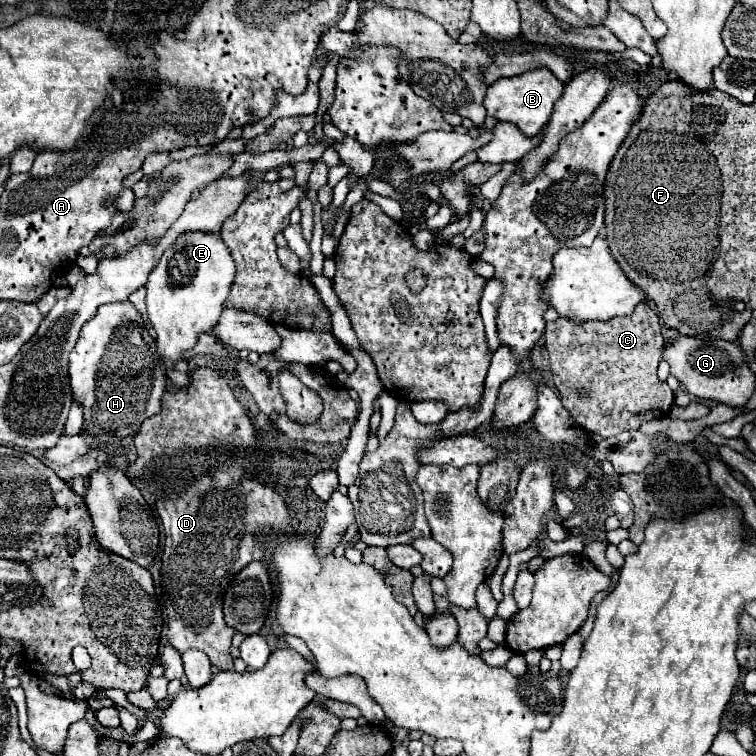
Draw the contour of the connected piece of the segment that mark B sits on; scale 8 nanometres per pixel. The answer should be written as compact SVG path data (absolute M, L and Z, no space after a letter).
M533 69L533 71L527 71L517 77L497 79L493 85L487 87L483 105L485 105L489 117L495 117L497 121L513 123L527 137L535 137L543 129L543 125L549 121L553 105L563 95L563 89L565 89L565 85L551 71Z

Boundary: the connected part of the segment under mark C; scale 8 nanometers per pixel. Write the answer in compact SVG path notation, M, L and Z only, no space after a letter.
M639 303L633 315L613 317L609 321L587 321L581 325L559 317L545 325L543 337L549 353L549 371L553 375L553 387L559 391L563 407L587 433L619 435L623 431L639 429L643 421L665 417L669 413L673 405L673 391L667 383L661 383L657 379L657 365L665 347L665 339L661 335L659 317L647 303Z

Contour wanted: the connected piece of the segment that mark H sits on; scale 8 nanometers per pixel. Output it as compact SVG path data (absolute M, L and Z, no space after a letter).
M123 301L101 305L97 315L83 325L79 341L69 355L69 381L73 401L77 401L83 407L81 435L91 437L99 447L113 445L117 439L135 435L145 419L161 411L161 397L167 381L165 369L159 361L159 355L155 353L155 341L147 333L143 319L139 311L133 307L133 303Z

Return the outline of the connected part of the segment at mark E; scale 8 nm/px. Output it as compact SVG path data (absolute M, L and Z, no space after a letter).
M183 233L183 237L175 239L175 245L169 245L165 249L161 261L155 265L145 285L147 311L157 331L157 351L163 357L165 365L173 365L177 359L183 359L183 353L195 347L199 333L211 331L211 327L217 323L223 311L223 303L229 295L233 279L235 279L235 261L231 257L231 251L219 237L219 233Z

